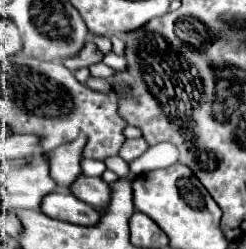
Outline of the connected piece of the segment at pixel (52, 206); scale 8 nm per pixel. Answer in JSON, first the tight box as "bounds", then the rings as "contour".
{"bounds":[41,191,101,225],"contour":[[[61,191],[49,193],[47,199],[41,201],[41,211],[51,219],[69,221],[75,225],[95,225],[101,217],[101,213],[95,211],[91,205],[79,201],[71,193]]]}

